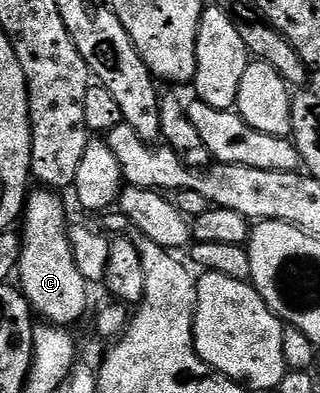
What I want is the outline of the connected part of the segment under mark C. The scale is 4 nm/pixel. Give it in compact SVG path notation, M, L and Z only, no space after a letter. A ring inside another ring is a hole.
M35 187L27 194L21 214L21 244L17 266L18 288L23 298L31 304L32 314L44 322L71 327L83 317L87 309L89 282L77 271L73 247L67 237L67 209L58 192L46 187Z

